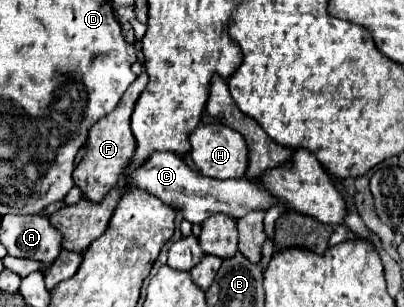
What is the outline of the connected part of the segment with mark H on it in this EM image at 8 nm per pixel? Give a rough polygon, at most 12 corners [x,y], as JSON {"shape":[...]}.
{"shape":[[200,124],[190,134],[196,168],[242,178],[248,146],[238,130]]}

